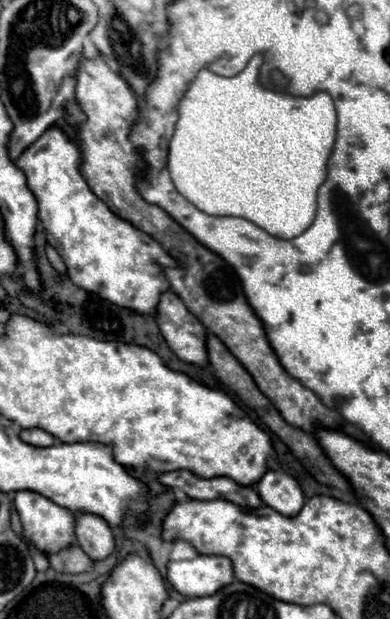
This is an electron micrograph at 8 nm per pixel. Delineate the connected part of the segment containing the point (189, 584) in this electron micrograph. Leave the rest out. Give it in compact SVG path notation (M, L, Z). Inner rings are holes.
M198 555L196 559L168 563L166 579L184 597L206 597L232 583L234 573L228 557Z

